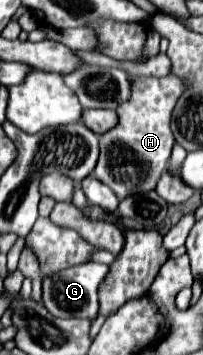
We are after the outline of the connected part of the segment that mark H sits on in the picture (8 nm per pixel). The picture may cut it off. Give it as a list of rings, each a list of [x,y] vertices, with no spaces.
[[[175,76],[133,80],[133,86],[135,90],[131,98],[117,110],[119,124],[115,130],[99,136],[101,154],[93,170],[93,176],[107,184],[121,200],[131,194],[153,190],[159,174],[167,168],[167,160],[175,142],[169,128],[171,110],[181,96],[181,90],[185,90],[185,84]]]

